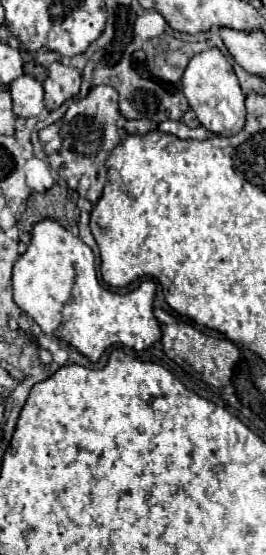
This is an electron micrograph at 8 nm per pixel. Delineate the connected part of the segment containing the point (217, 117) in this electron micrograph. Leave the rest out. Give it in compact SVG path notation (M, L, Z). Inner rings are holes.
M216 47L196 53L182 75L182 87L184 95L194 109L198 121L210 129L212 133L222 133L222 135L236 135L246 121L246 109L244 109L244 95L238 85L238 77L224 57L224 53Z

